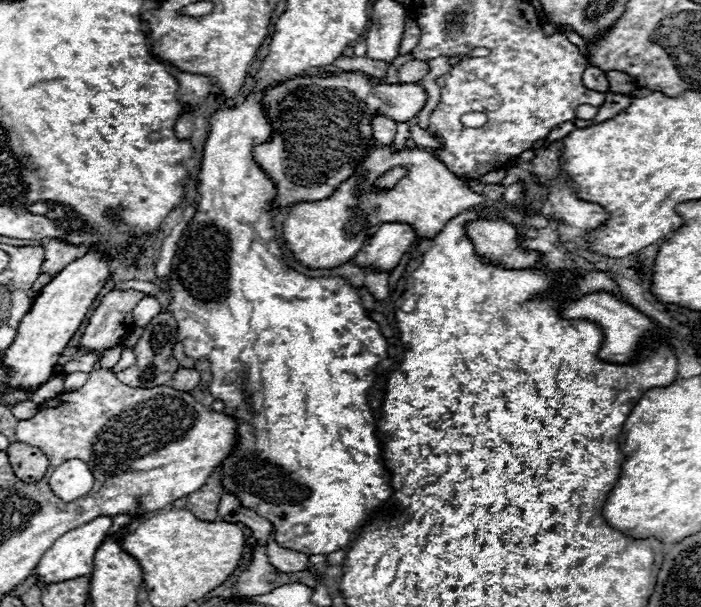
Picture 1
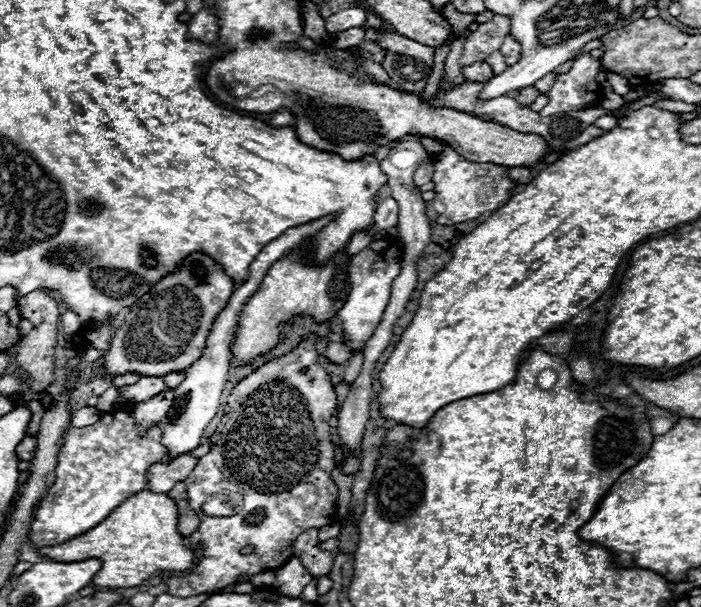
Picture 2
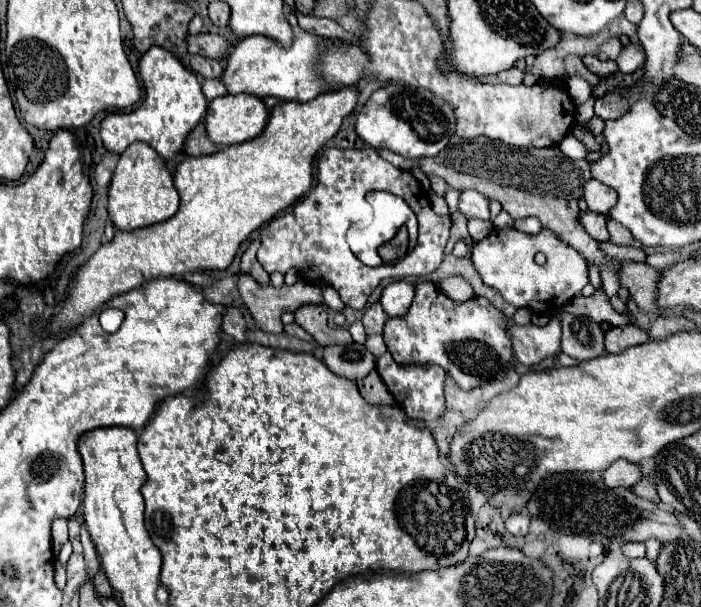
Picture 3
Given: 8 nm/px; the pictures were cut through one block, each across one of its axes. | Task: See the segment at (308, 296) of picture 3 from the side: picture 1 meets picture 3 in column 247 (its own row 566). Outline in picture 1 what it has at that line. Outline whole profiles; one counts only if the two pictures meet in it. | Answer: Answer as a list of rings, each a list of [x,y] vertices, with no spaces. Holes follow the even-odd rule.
[[[268,538],[266,542],[266,556],[272,566],[278,570],[306,570],[308,568],[308,556],[302,552],[294,552],[288,548],[282,548],[274,542],[274,538]]]

